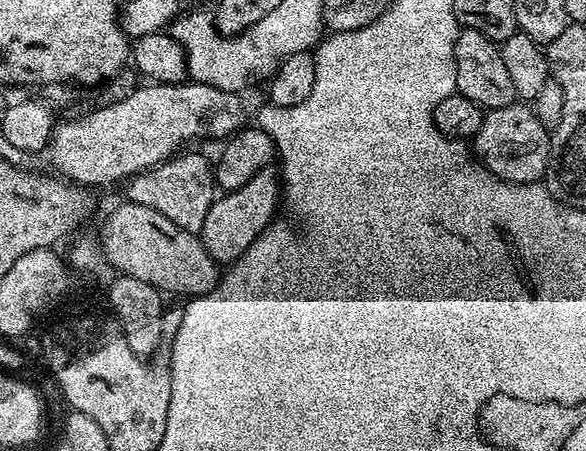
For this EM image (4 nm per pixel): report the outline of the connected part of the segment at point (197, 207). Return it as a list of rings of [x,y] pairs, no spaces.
[[[189,152],[186,156],[174,155],[147,172],[139,172],[128,181],[128,203],[147,206],[163,218],[171,218],[175,226],[188,232],[200,233],[207,210],[211,210],[215,199],[215,168],[205,156]]]

